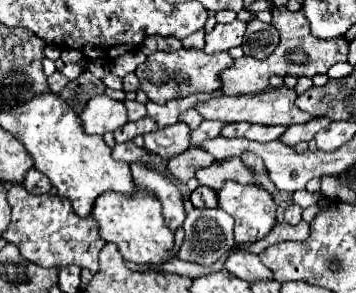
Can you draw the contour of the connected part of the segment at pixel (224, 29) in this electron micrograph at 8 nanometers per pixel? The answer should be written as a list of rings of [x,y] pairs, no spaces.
[[[233,20],[229,24],[215,24],[215,28],[209,34],[205,34],[203,52],[215,54],[215,52],[225,52],[233,46],[241,46],[245,28],[247,28],[247,22],[241,22],[241,20]]]

